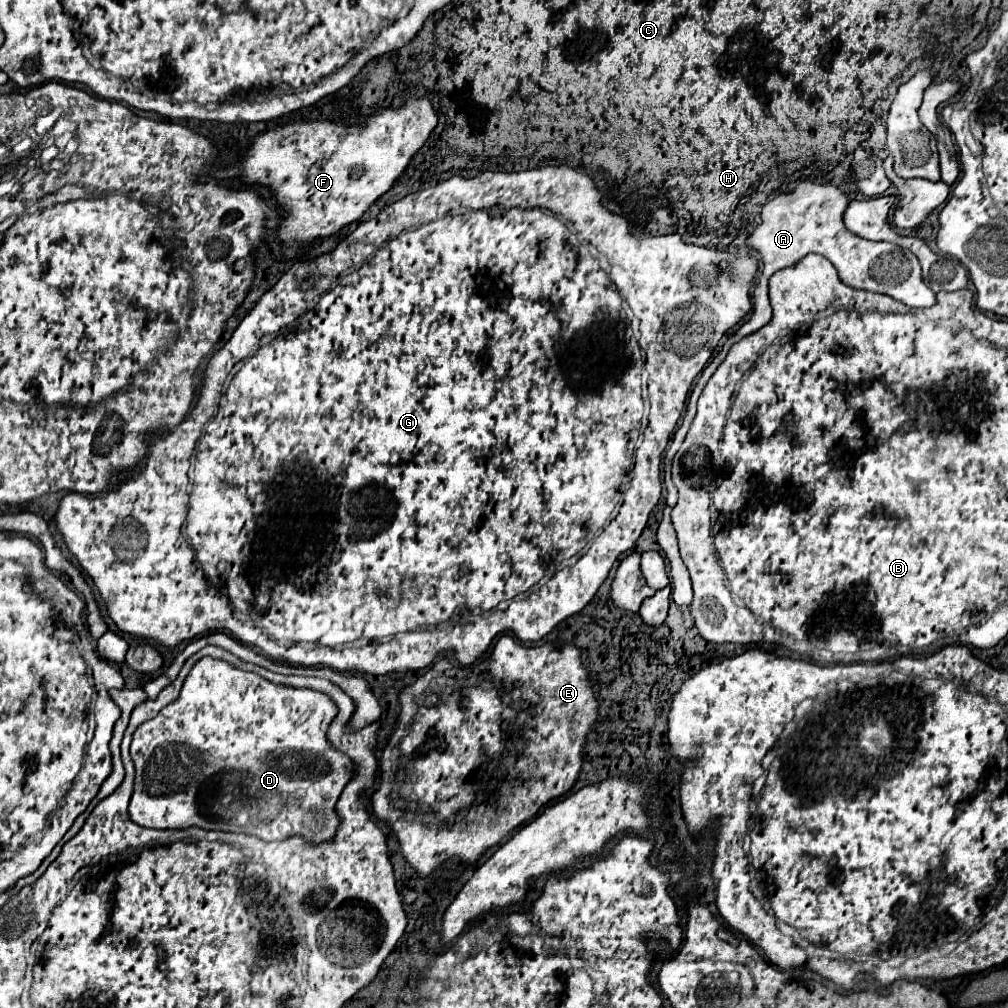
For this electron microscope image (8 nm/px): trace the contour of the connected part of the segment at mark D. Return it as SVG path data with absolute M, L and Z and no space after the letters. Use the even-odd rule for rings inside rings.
M199 660L189 672L179 698L155 718L143 722L133 734L131 758L137 774L129 804L131 820L147 828L199 826L205 830L243 832L261 840L285 840L295 834L311 842L333 838L337 830L335 802L355 768L345 754L327 744L325 732L335 714L337 706L321 692L279 686L223 660ZM211 730L221 730L223 740Z

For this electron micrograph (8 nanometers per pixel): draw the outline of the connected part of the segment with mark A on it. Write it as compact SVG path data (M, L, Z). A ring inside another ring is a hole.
M803 182L799 184L793 192L789 194L779 194L773 200L769 200L763 206L761 212L761 224L753 230L753 234L749 236L747 244L751 248L755 248L761 254L763 260L763 272L759 272L757 276L757 284L753 290L753 310L749 314L749 320L733 334L727 338L727 342L723 344L723 348L719 350L719 354L709 362L709 366L703 370L697 386L691 392L691 398L687 402L687 412L681 420L681 426L677 428L673 442L665 454L665 488L667 488L667 496L665 502L667 506L675 506L677 504L677 488L671 480L671 460L673 454L679 450L679 446L685 440L685 434L691 428L691 422L695 418L697 412L697 400L705 388L705 384L709 382L709 378L715 374L715 370L719 368L719 364L725 360L729 348L739 342L743 336L763 328L769 320L771 320L771 304L769 304L769 292L767 292L767 282L769 278L787 266L793 266L795 262L799 262L805 254L815 252L815 254L823 254L839 272L839 278L843 284L851 286L851 288L859 288L859 290L869 290L869 292L879 292L879 294L887 294L895 300L901 300L903 304L911 306L911 308L927 308L933 306L935 302L935 294L925 286L925 282L921 280L921 266L917 262L917 256L911 254L909 250L891 244L891 242L871 242L865 238L859 238L855 234L851 234L845 224L843 224L843 212L849 204L847 194L843 194L837 186L831 184L813 184L813 182Z

